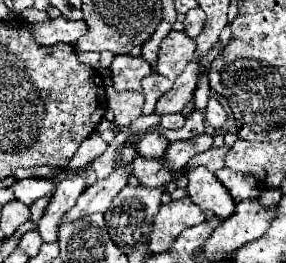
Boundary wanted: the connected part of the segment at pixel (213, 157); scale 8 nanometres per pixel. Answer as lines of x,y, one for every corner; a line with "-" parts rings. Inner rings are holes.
222,146
222,148
210,148
202,154
196,154
196,158
192,158
178,174
180,176
186,176
188,172
194,170
194,166
206,166
210,172
218,170
218,168
224,168
224,158
226,158
226,152
228,152
228,146

